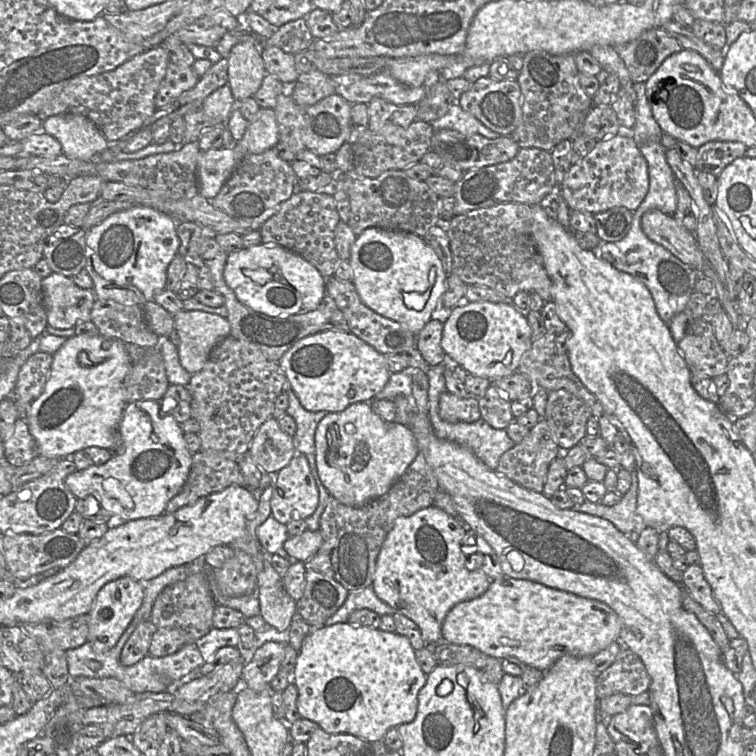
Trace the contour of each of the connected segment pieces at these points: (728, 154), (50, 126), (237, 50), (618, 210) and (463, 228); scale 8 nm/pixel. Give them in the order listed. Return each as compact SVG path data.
M710 141L698 148L697 170L718 177L737 158L746 156L748 147L739 141Z
M78 114L49 116L43 120L42 130L59 141L69 158L93 160L110 146L97 126Z
M251 33L234 45L228 59L228 85L237 102L253 97L266 75L261 45Z
M614 207L594 214L597 235L601 241L617 242L631 229L634 212L626 207Z
M499 203L455 215L447 223L442 223L445 224L449 239L452 272L467 285L487 286L509 300L512 300L520 291L536 292L545 302L552 300L552 282L532 237L532 223L536 208L543 208L543 206L540 204Z

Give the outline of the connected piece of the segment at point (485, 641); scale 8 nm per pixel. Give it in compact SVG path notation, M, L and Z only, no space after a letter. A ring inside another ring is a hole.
M504 575L493 580L482 596L455 605L442 624L442 637L444 642L469 645L496 659L514 657L525 665L545 672L565 655L594 656L611 643L619 641L621 628L622 623L616 612L600 601Z

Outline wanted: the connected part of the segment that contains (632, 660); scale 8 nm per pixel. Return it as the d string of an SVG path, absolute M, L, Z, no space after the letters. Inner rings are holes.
M623 648L615 661L596 677L598 700L615 693L636 696L646 692L650 678L641 659L630 649Z

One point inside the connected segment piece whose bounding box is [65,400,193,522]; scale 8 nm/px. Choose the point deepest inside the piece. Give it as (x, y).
(155, 462)

